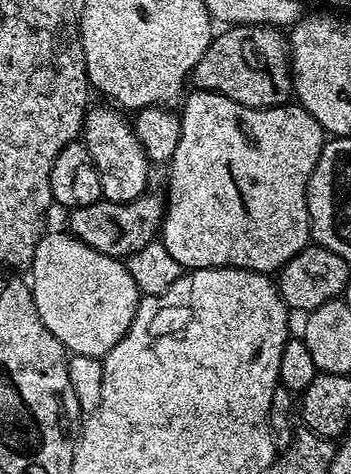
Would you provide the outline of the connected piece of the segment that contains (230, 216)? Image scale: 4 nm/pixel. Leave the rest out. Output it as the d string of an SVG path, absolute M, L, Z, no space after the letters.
M194 90L191 95L190 99L187 97L181 103L183 106L182 110L180 109L182 119L180 144L176 144L176 152L168 163L170 183L166 186L166 194L164 193L164 217L160 240L164 244L164 248L168 248L168 256L172 256L172 260L176 260L176 264L180 264L187 271L215 270L218 266L234 266L237 270L255 270L258 274L273 275L281 270L284 264L288 264L288 260L292 260L292 256L299 254L311 241L306 189L308 180L320 160L320 152L324 145L323 128L312 115L298 104L267 106L264 110L257 110L251 106L236 104L236 100L228 100L228 96L220 96L207 90Z

